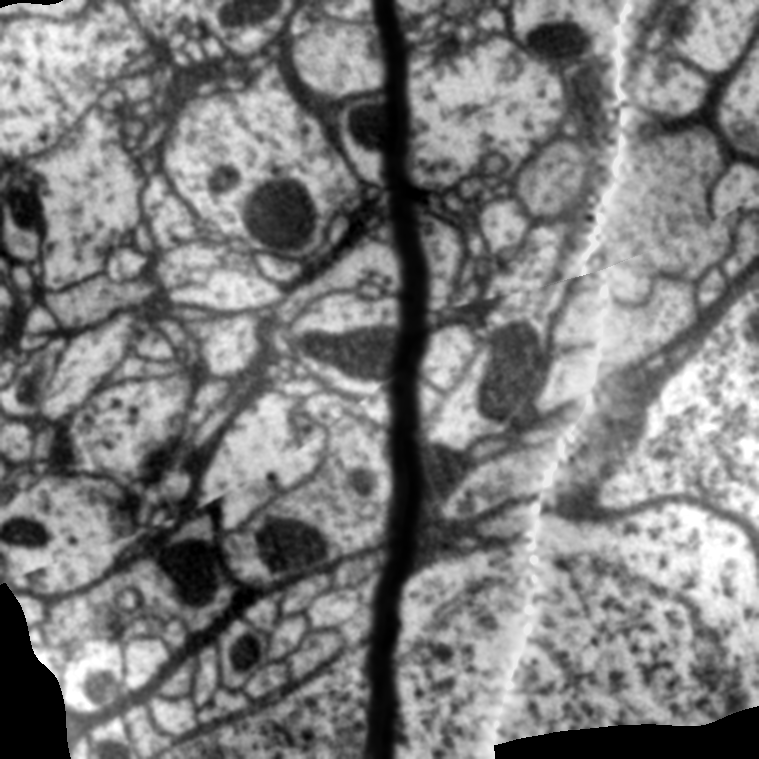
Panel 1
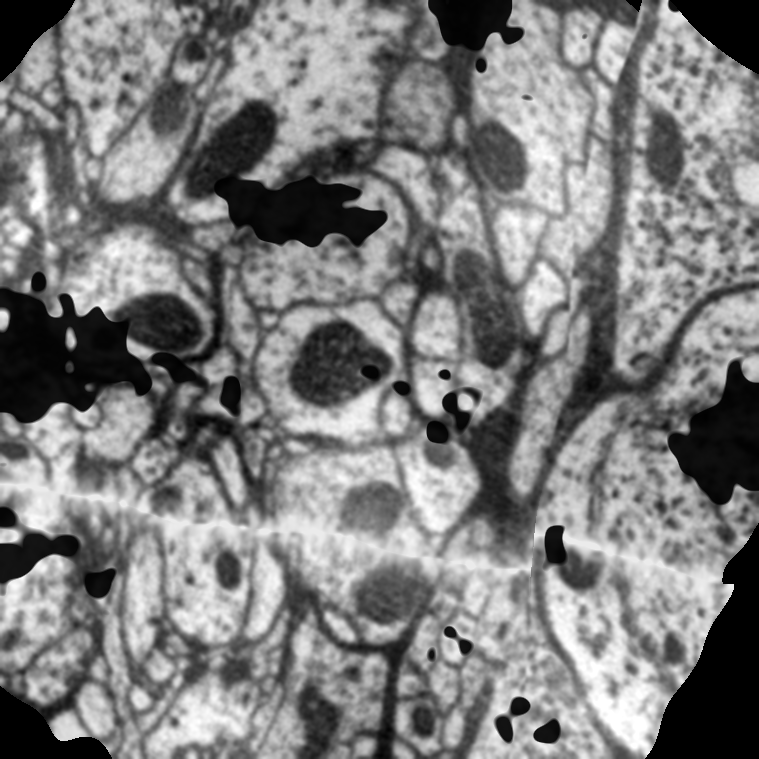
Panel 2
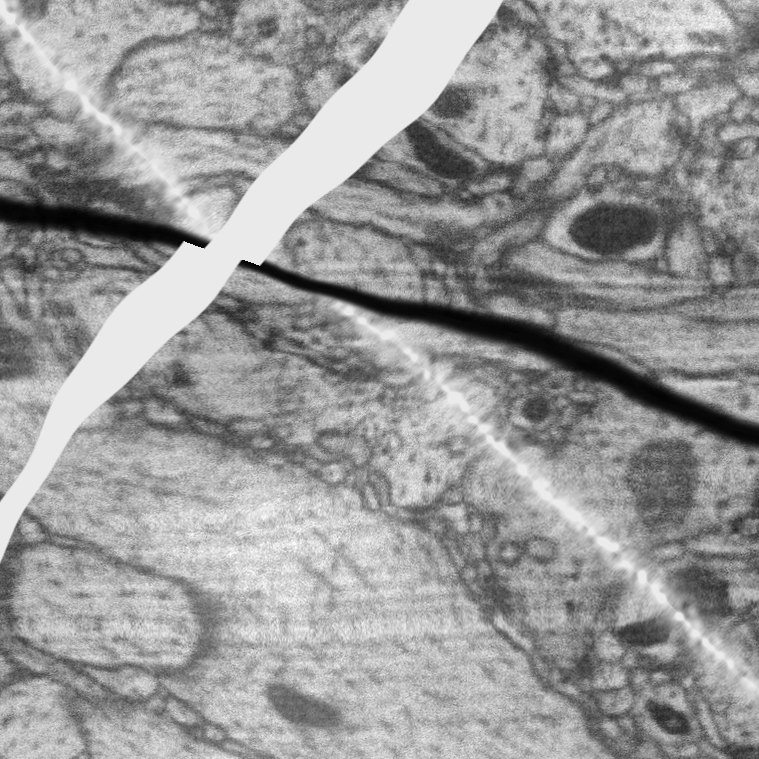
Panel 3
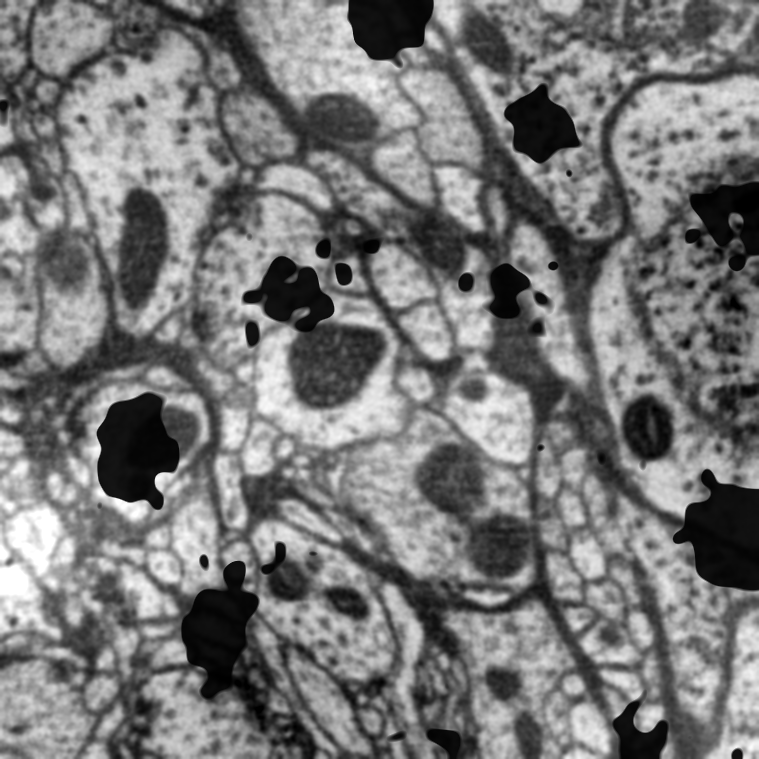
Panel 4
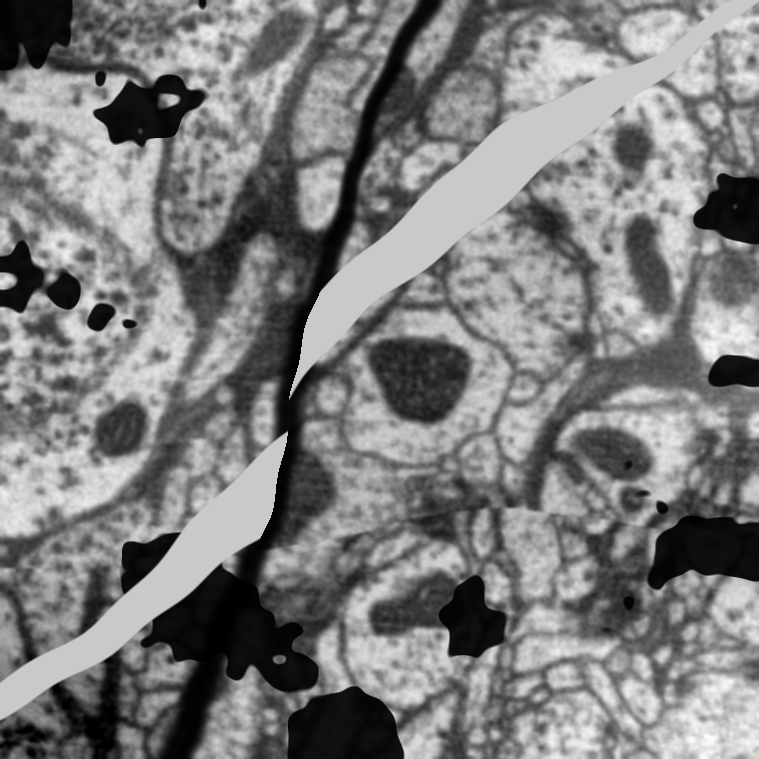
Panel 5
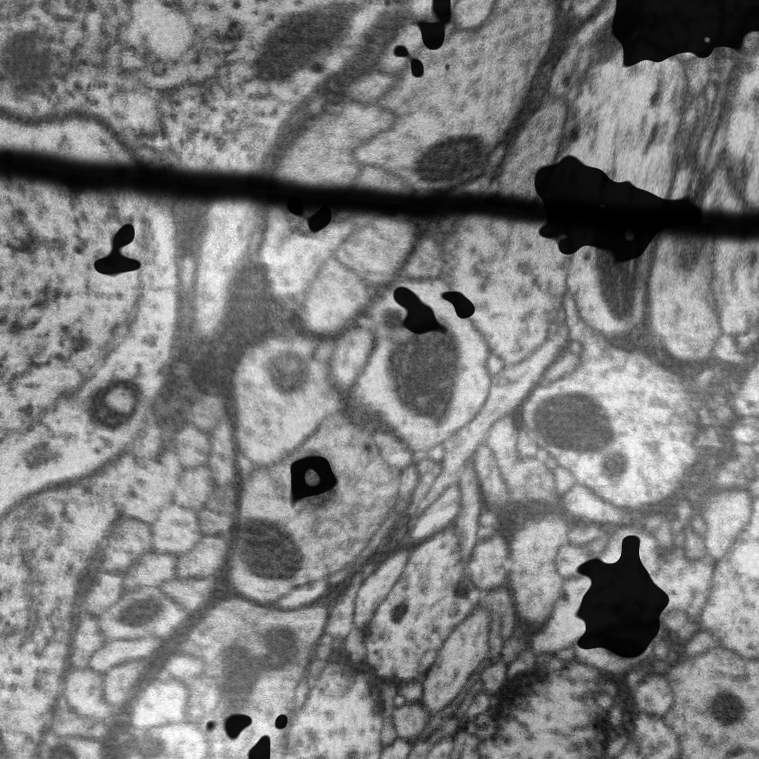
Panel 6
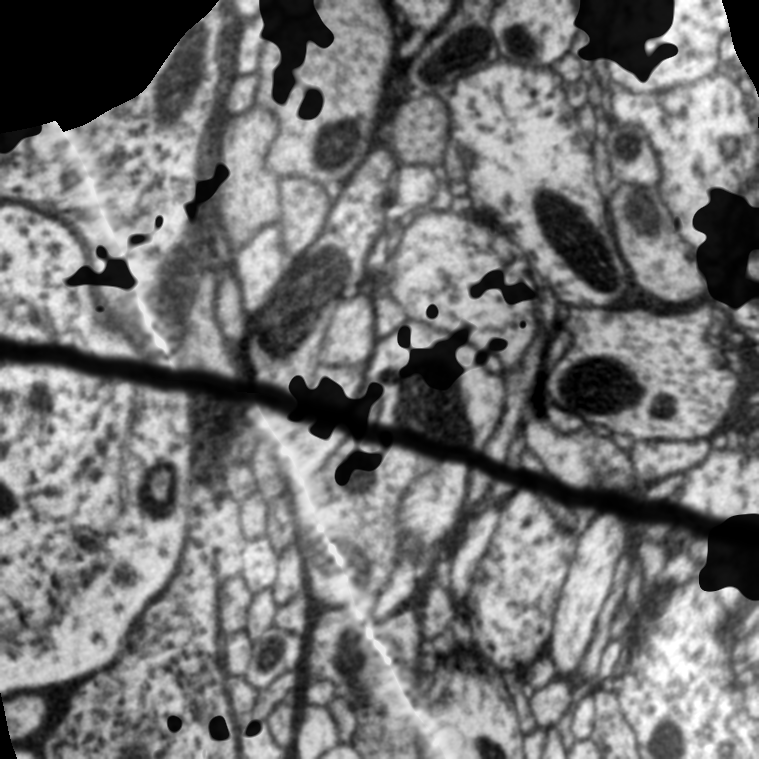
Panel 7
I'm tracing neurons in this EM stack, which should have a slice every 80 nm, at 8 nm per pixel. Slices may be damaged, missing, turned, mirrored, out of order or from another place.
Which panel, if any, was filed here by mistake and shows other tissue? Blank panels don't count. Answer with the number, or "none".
3

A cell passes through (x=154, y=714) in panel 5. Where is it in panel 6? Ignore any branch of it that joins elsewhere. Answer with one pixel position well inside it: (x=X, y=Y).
(x=114, y=653)

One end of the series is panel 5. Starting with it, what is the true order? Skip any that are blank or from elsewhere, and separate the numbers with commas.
5, 4, 2, 6, 7, 1

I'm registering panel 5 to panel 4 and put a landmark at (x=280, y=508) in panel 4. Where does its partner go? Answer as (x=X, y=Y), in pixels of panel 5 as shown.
(x=429, y=534)

